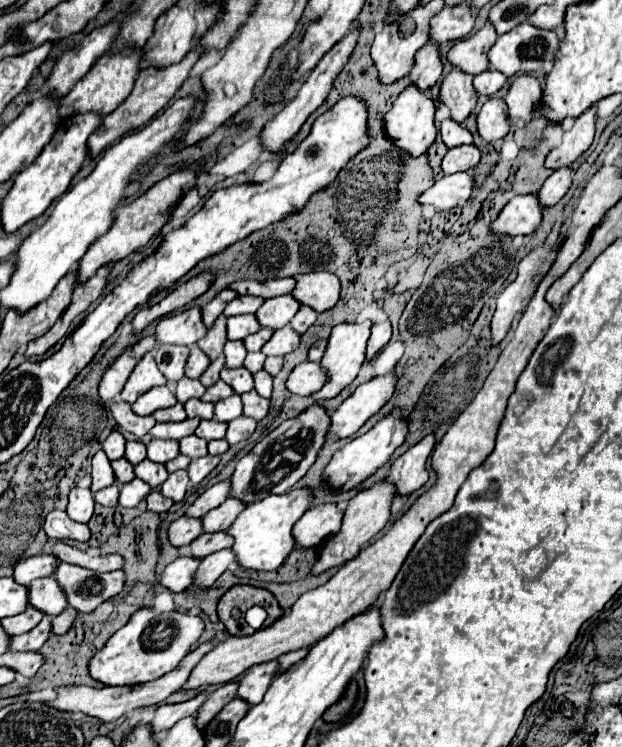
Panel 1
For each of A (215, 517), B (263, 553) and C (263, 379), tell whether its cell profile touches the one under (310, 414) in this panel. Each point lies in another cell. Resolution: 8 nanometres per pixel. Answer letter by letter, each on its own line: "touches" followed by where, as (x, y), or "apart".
A: touches (239, 499)
B: touches (268, 495)
C: apart

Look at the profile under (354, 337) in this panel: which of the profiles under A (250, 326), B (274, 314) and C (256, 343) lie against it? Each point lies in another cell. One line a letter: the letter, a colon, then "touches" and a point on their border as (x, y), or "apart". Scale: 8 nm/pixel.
A: apart
B: apart
C: apart

